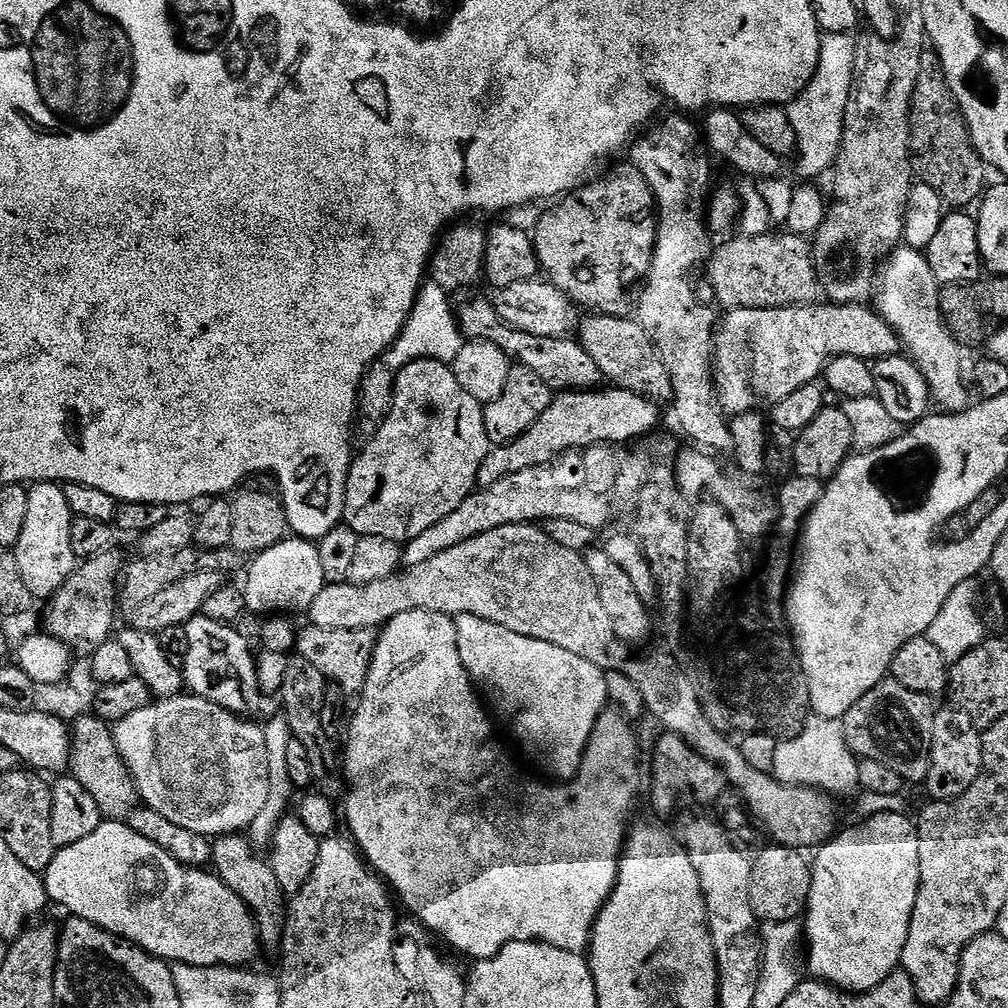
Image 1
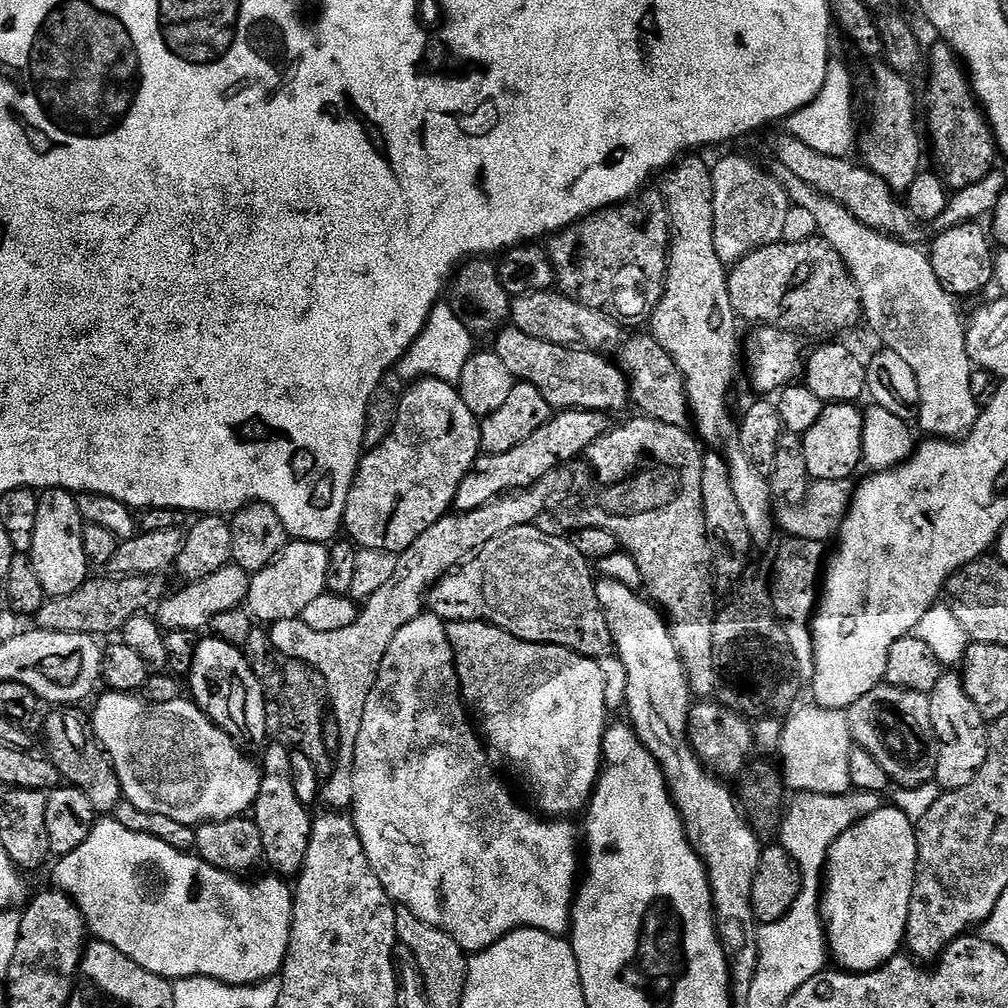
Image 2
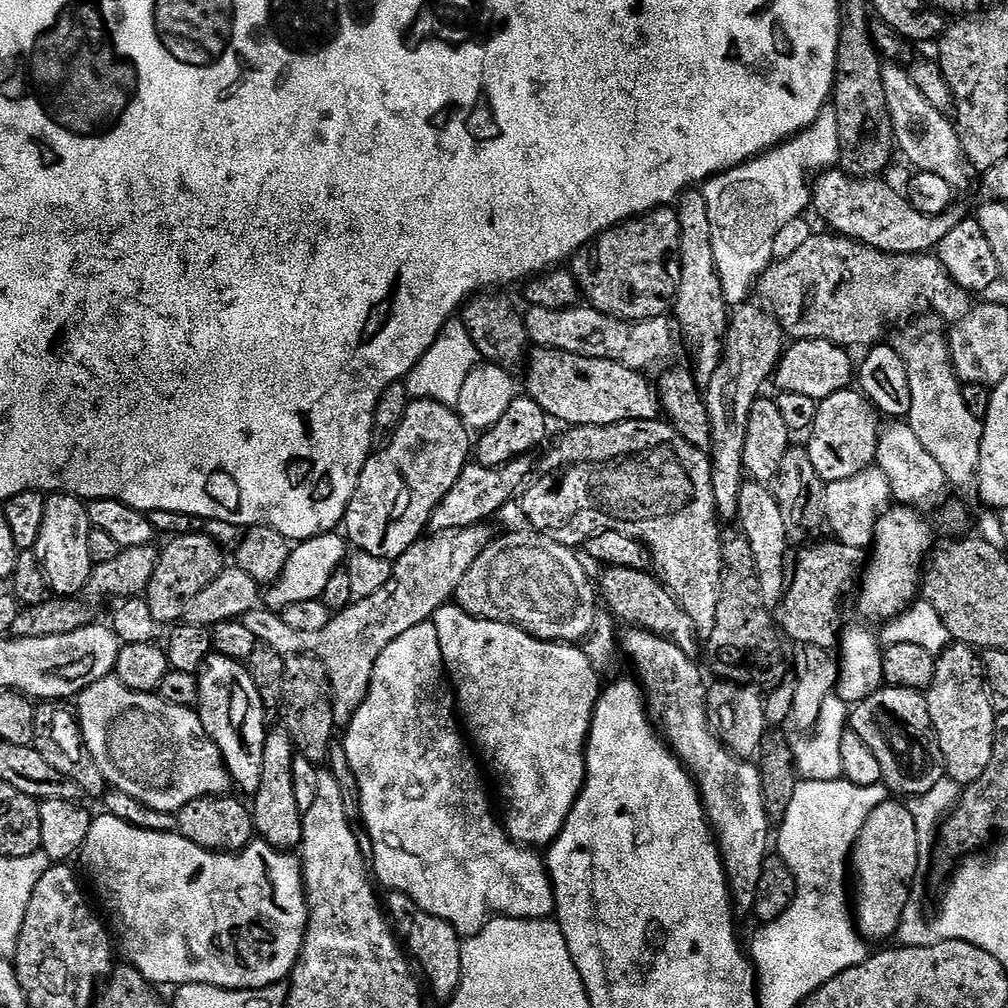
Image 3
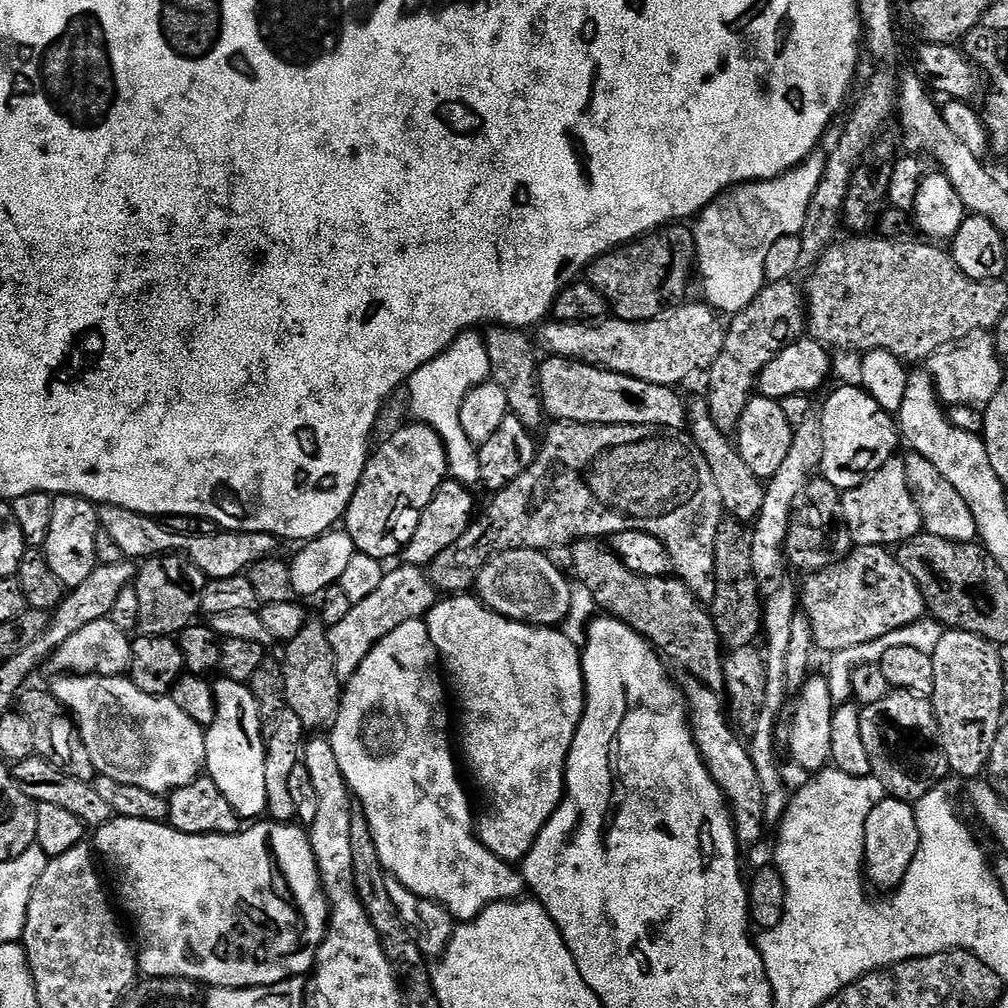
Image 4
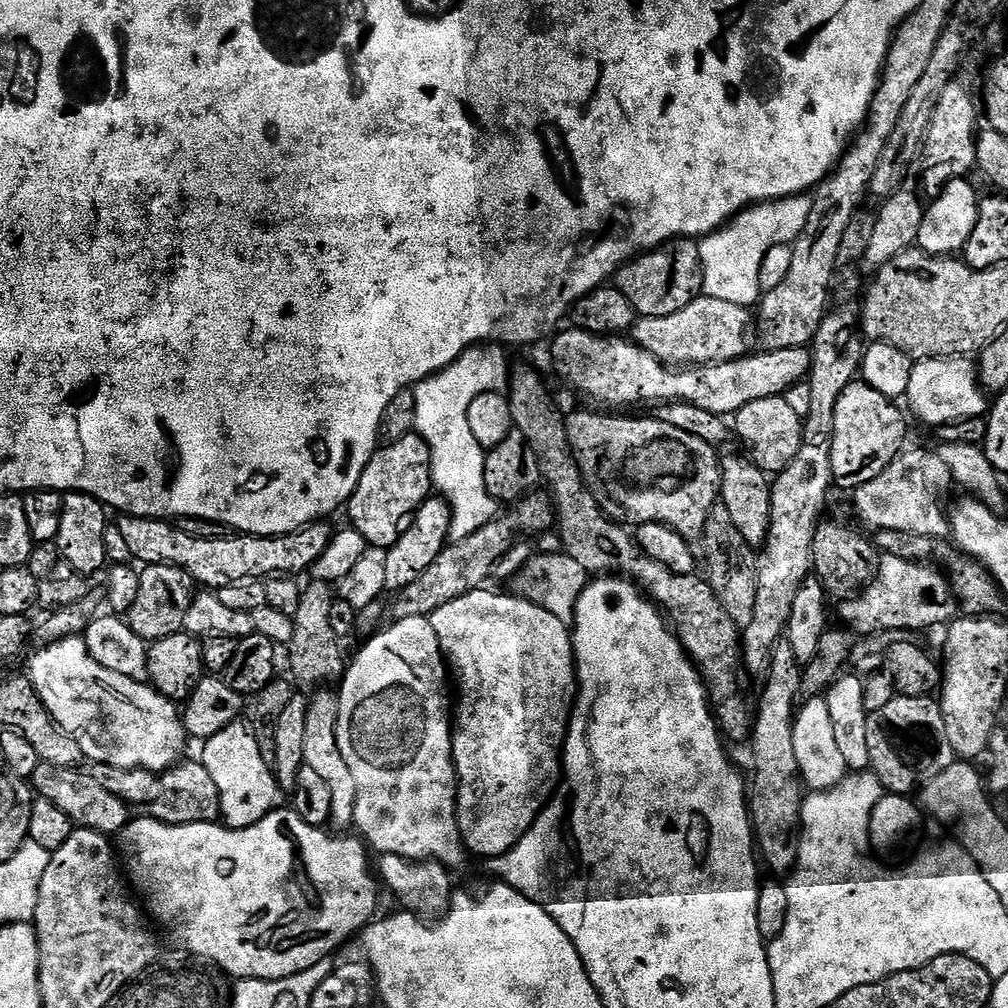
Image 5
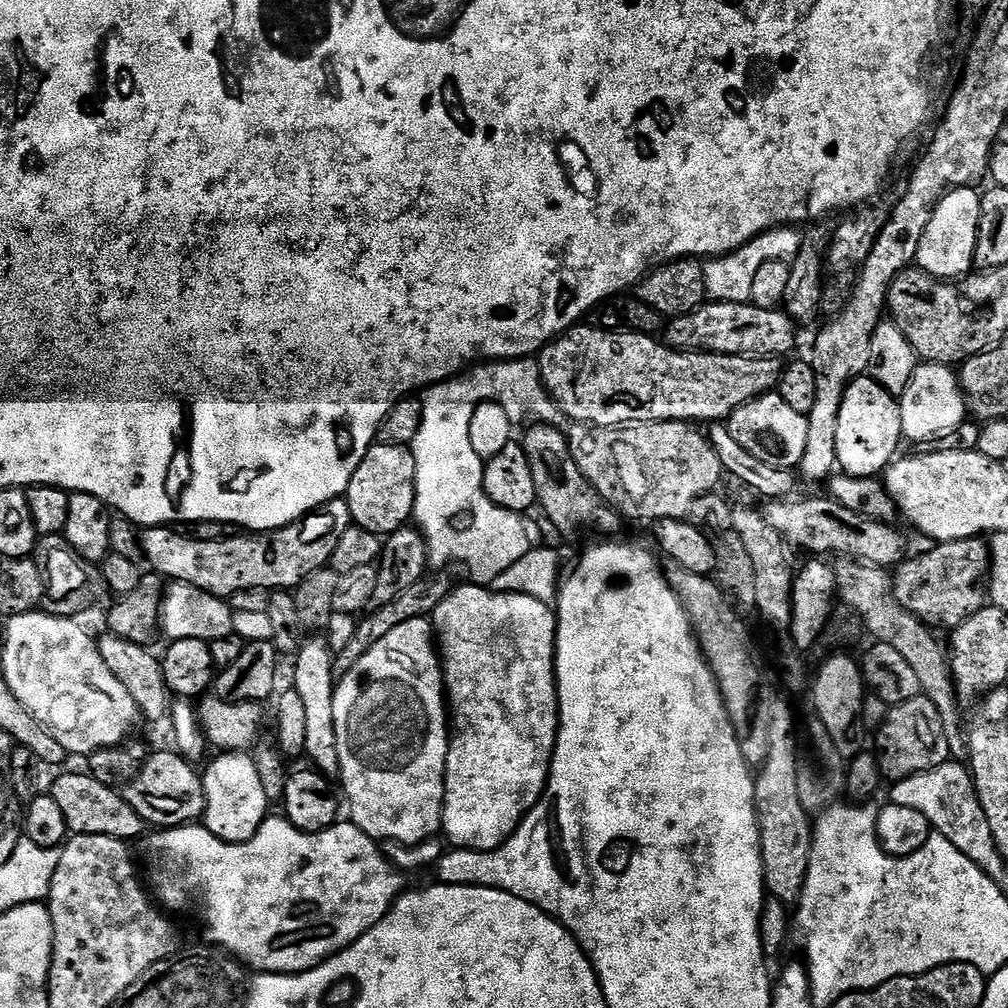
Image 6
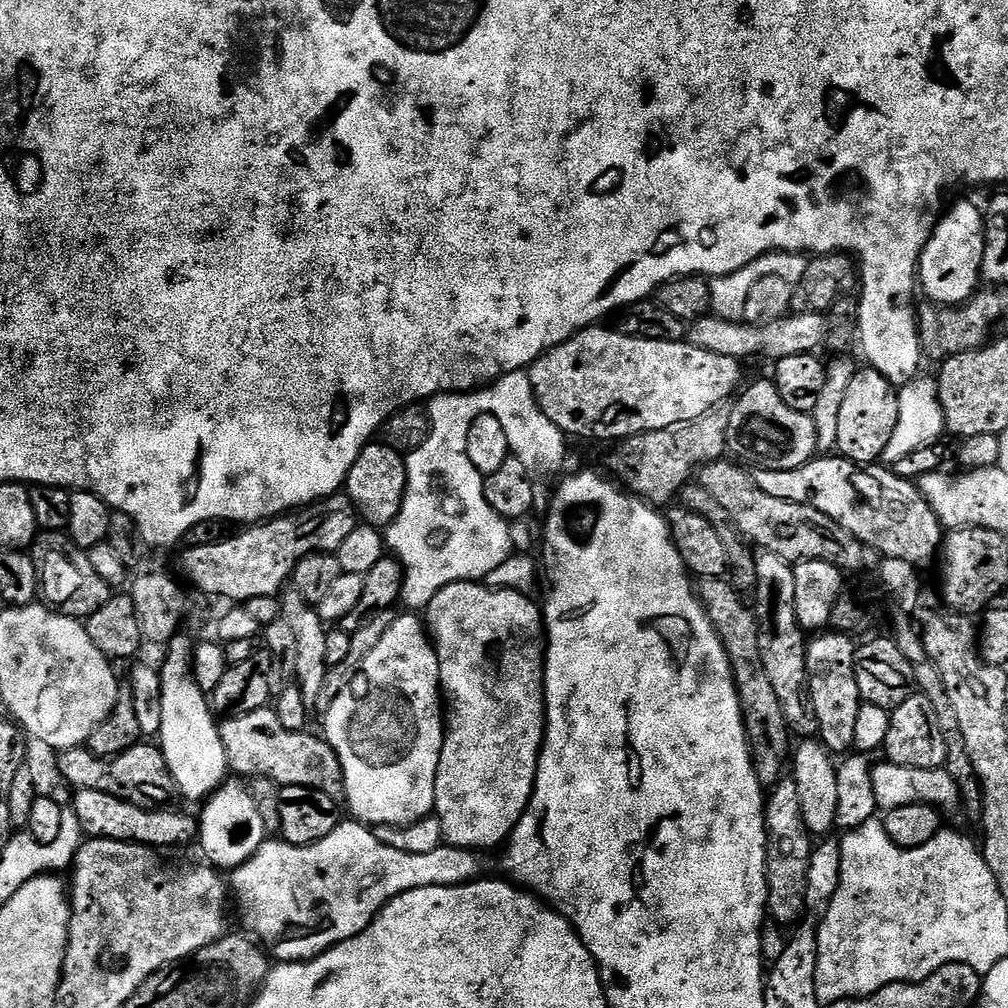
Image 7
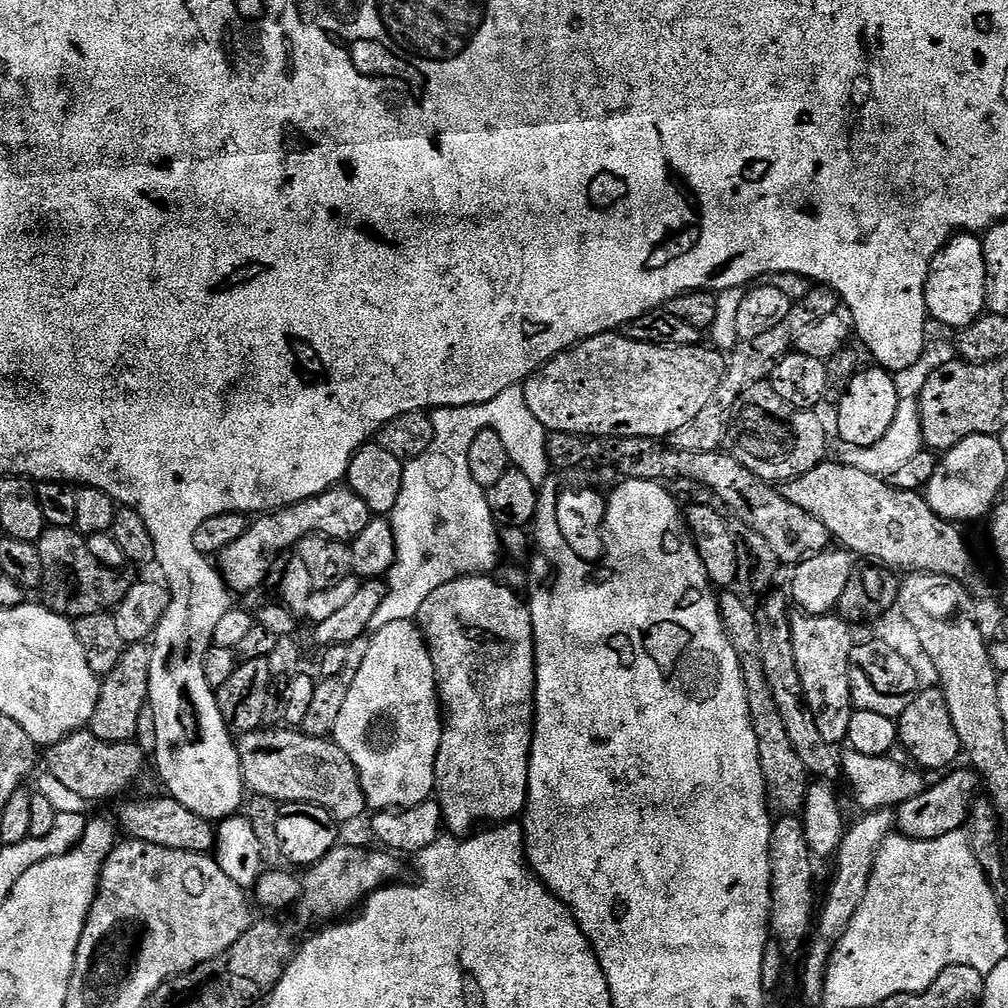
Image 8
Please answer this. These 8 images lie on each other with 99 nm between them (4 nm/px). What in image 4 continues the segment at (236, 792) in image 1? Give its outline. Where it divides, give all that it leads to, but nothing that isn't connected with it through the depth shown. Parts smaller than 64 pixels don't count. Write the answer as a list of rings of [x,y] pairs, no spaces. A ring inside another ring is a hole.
[[[61,675],[58,680],[50,685],[50,691],[56,697],[59,704],[64,705],[65,709],[70,713],[76,726],[80,730],[80,737],[86,746],[86,750],[90,750],[90,762],[94,762],[97,773],[106,778],[114,778],[114,782],[126,782],[126,786],[138,786],[138,790],[150,790],[150,794],[158,794],[167,797],[169,794],[176,792],[182,786],[190,786],[190,782],[194,782],[205,771],[208,763],[208,755],[206,754],[206,742],[204,741],[205,729],[201,728],[198,722],[194,722],[194,718],[190,718],[190,714],[178,710],[178,706],[172,701],[171,695],[151,696],[150,694],[142,694],[142,690],[138,690],[138,686],[134,686],[131,678],[121,676],[85,676],[85,675]]]

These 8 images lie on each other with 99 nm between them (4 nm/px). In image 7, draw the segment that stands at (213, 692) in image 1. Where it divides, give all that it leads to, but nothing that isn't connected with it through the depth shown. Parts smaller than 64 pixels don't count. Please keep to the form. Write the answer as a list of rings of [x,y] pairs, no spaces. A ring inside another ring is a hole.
[[[225,782],[217,792],[203,801],[204,813],[198,816],[198,845],[204,851],[203,859],[217,870],[235,870],[245,864],[264,844],[266,829],[262,814],[258,814],[251,791],[240,784]]]

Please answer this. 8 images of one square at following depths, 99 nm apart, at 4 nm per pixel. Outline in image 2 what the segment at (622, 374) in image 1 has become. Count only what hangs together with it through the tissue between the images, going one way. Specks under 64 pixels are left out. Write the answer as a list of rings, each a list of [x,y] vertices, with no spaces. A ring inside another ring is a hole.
[[[651,334],[632,336],[619,345],[618,363],[623,370],[628,385],[632,391],[631,403],[641,408],[643,415],[649,420],[657,420],[666,426],[684,428],[689,423],[688,395],[686,382],[682,378],[682,370],[674,366],[674,358],[658,346],[658,342]]]

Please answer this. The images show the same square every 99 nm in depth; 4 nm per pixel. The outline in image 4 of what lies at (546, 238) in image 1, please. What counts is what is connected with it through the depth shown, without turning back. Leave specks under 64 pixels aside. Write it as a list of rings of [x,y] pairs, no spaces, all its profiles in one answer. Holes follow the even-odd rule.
[[[676,226],[671,229],[672,236],[652,234],[643,242],[633,242],[623,250],[608,252],[604,256],[599,256],[592,263],[592,267],[587,269],[587,283],[594,285],[605,296],[611,311],[612,308],[616,311],[613,312],[615,319],[652,320],[655,316],[664,313],[666,305],[671,301],[668,299],[675,292],[683,290],[684,284],[680,280],[656,280],[656,272],[652,269],[655,264],[660,268],[668,268],[672,260],[680,260],[681,266],[684,267],[680,272],[681,278],[688,280],[692,274],[694,276],[692,267],[697,259],[695,238],[688,228],[687,230],[684,228],[687,227]],[[690,266],[692,272],[688,269]]]

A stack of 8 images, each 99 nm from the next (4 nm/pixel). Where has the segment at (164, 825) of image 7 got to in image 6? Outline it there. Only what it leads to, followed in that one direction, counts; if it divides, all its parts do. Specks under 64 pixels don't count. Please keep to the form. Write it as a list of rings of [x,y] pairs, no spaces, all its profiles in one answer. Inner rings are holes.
[[[68,772],[58,777],[50,788],[54,802],[58,802],[58,806],[62,806],[62,814],[66,814],[69,833],[77,836],[102,834],[125,842],[133,842],[140,835],[143,837],[146,832],[144,819],[124,800],[123,795],[117,789],[98,782],[91,774],[81,772]]]

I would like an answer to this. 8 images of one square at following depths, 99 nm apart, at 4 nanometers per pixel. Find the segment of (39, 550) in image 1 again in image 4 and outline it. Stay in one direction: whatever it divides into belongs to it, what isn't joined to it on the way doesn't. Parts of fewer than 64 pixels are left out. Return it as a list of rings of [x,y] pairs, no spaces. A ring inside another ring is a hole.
[[[57,495],[54,499],[54,515],[50,535],[42,549],[42,558],[58,574],[58,582],[71,590],[82,586],[86,578],[96,569],[96,551],[100,533],[100,513],[97,505],[80,496]]]

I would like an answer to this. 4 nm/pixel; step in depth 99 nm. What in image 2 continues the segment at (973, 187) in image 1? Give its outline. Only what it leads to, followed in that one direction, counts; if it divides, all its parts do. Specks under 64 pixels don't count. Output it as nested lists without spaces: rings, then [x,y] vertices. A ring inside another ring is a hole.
[[[936,42],[933,48],[929,47],[926,52],[926,73],[928,72],[928,132],[926,128],[926,136],[932,139],[932,156],[936,159],[934,165],[935,171],[938,173],[941,180],[948,185],[949,189],[959,190],[966,186],[974,186],[982,178],[986,178],[997,167],[998,149],[996,146],[996,138],[992,134],[992,125],[988,123],[988,117],[985,116],[983,108],[980,106],[979,100],[976,98],[976,93],[972,90],[972,81],[966,71],[965,65],[962,63],[959,56],[956,54],[956,49],[953,45],[947,42]]]

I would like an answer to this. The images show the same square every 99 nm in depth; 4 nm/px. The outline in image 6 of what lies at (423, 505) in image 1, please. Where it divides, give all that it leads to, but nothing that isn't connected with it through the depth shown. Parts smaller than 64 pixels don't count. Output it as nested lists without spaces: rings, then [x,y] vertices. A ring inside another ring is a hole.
[[[375,443],[362,458],[346,493],[352,523],[370,534],[387,538],[413,519],[412,511],[416,501],[416,467],[412,449],[408,446],[390,446]]]

